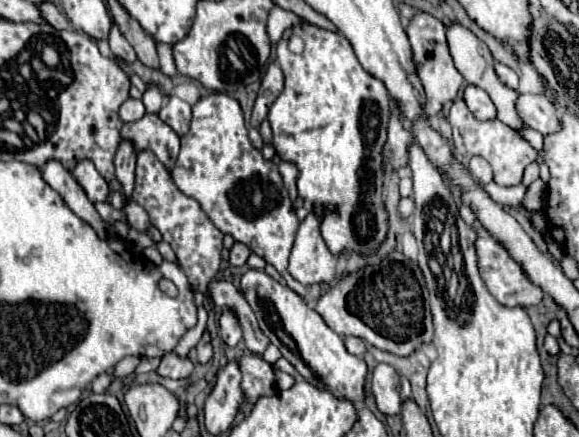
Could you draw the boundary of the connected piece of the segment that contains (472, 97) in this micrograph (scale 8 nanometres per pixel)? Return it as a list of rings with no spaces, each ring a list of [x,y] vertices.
[[[468,84],[466,90],[464,90],[464,102],[466,102],[470,112],[478,120],[492,120],[492,118],[496,118],[496,108],[494,108],[490,96],[482,88]]]

